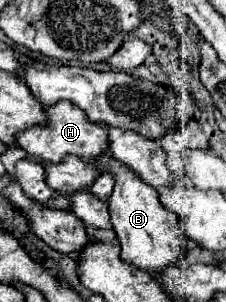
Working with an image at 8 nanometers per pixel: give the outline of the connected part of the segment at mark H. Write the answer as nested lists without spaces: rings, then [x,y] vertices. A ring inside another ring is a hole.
[[[62,100],[54,106],[50,106],[46,112],[48,112],[48,120],[50,120],[48,126],[34,126],[30,130],[20,132],[20,136],[18,136],[18,140],[20,140],[18,146],[22,150],[26,150],[28,154],[42,156],[46,162],[60,162],[60,160],[64,160],[66,154],[74,154],[84,160],[94,160],[108,150],[110,140],[108,140],[104,126],[92,124],[84,116],[84,112],[80,112],[80,108],[76,108],[72,102]]]

